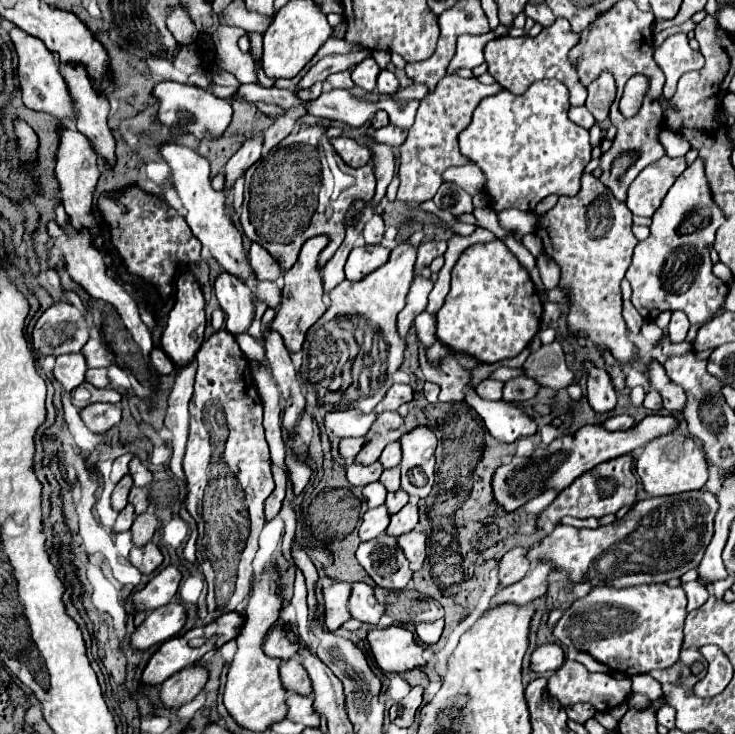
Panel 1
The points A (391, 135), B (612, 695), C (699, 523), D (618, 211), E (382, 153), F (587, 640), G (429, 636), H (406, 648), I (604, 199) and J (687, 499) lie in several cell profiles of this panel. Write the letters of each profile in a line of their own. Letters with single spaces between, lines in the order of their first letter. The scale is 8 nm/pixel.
A
B
C J
D I
E
F
G
H

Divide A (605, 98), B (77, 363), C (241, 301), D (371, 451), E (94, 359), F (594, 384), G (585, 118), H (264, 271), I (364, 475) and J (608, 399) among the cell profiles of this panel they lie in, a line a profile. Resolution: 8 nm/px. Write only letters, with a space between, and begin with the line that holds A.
A
B
C
D
E
F J
G
H
I

